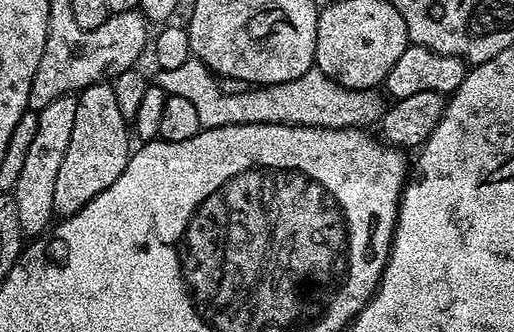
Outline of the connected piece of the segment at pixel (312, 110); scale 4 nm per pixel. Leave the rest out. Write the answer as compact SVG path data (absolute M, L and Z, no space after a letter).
M191 57L175 69L162 71L162 78L164 78L162 86L166 94L174 97L186 97L186 101L191 101L194 110L198 113L201 128L204 129L225 127L226 125L250 125L251 123L289 123L295 127L358 127L364 129L369 126L367 123L379 124L380 118L384 116L386 110L385 96L379 90L359 91L343 87L331 79L329 75L324 75L315 69L302 73L302 77L298 77L294 81L240 89L244 91L220 91L221 80L201 59Z

